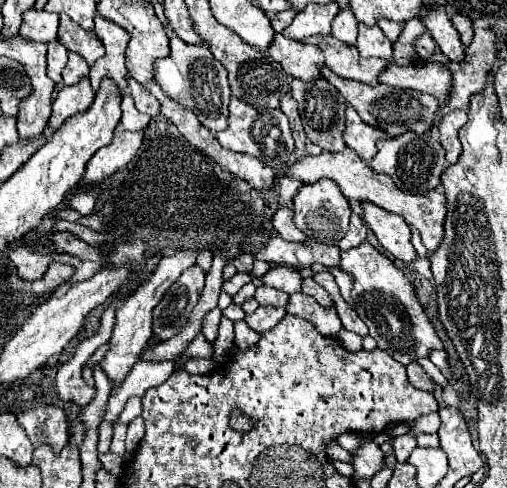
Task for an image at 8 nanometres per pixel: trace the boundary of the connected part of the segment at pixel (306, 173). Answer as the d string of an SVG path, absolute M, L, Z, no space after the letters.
M344 150L340 154L332 154L332 152L322 152L318 156L304 156L300 160L296 160L294 164L288 164L284 168L284 176L292 178L292 180L300 180L302 184L314 184L322 178L330 178L338 184L338 188L342 190L342 194L346 198L352 200L370 200L376 206L392 212L392 214L400 214L406 224L410 228L416 228L422 236L422 244L428 248L428 252L434 252L444 236L444 216L446 216L446 198L444 194L432 190L424 196L414 196L414 194L406 194L400 188L394 186L394 182L390 180L390 176L384 174L374 174L374 170L368 168L366 162L362 162L362 158L358 158L358 154L354 154L354 150Z

